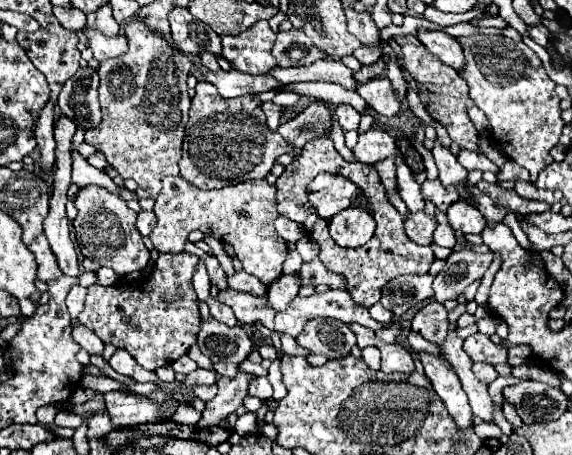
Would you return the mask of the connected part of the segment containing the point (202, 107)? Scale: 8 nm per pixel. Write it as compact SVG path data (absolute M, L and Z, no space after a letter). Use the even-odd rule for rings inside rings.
M197 83L195 97L191 103L189 121L185 125L183 157L179 161L181 177L199 189L221 189L231 183L241 183L241 181L249 181L249 179L263 179L271 171L271 167L275 165L277 157L291 153L293 147L279 133L275 133L267 127L267 123L265 123L267 119L265 119L261 105L263 105L263 101L257 95L241 95L235 99L225 99L209 83Z

